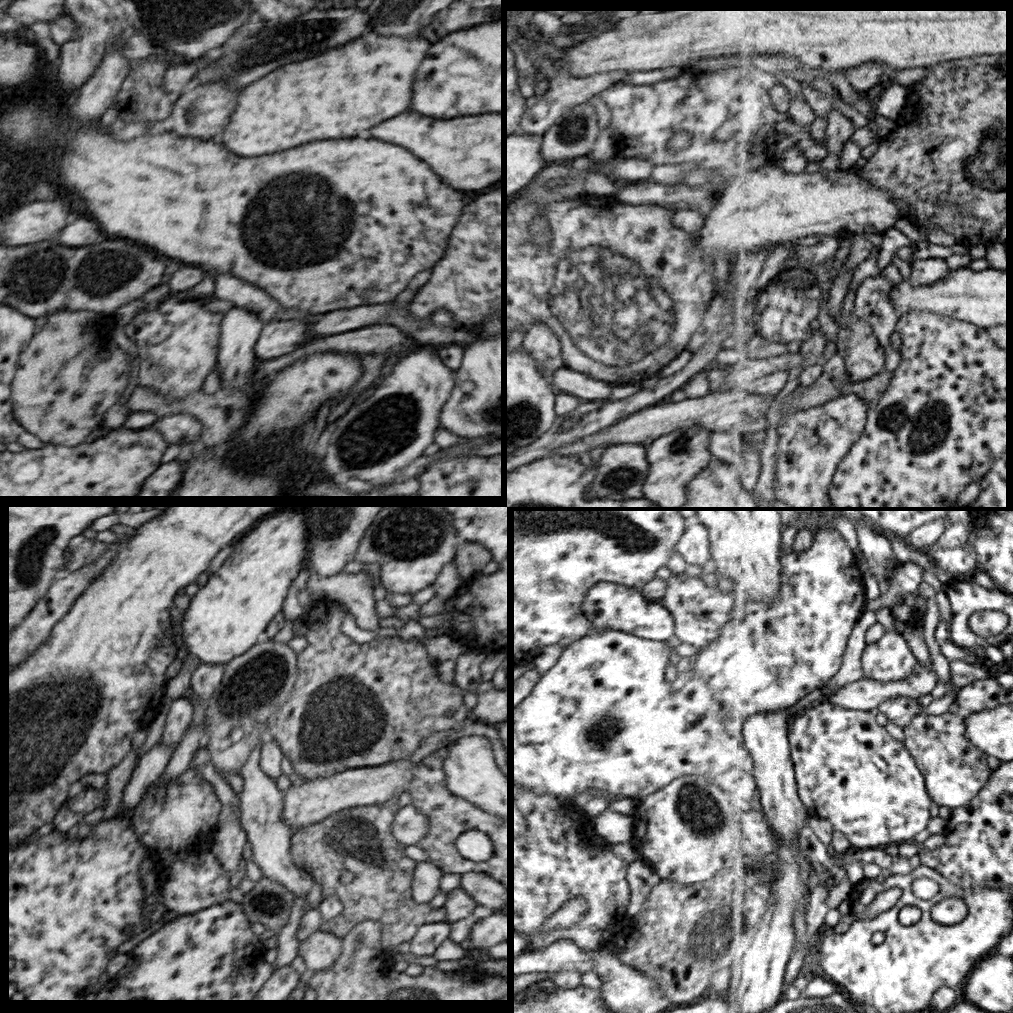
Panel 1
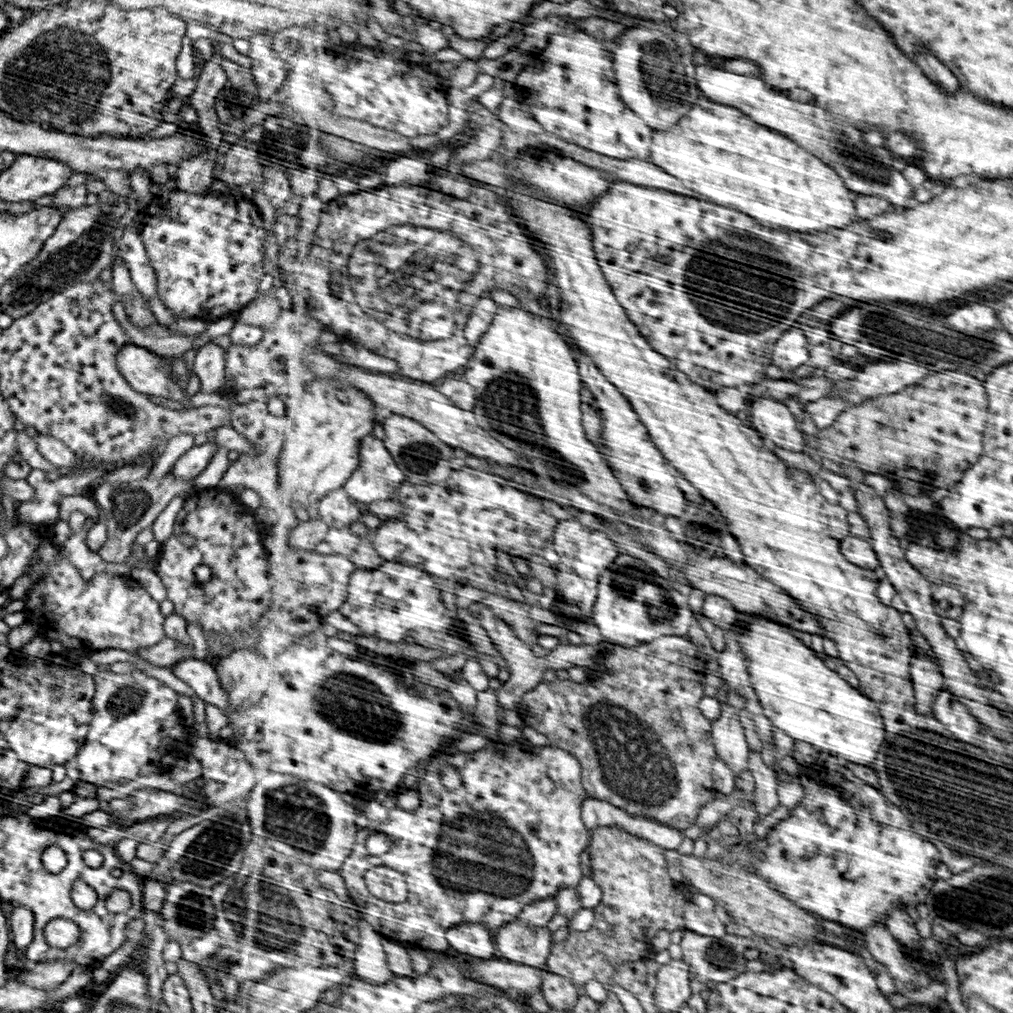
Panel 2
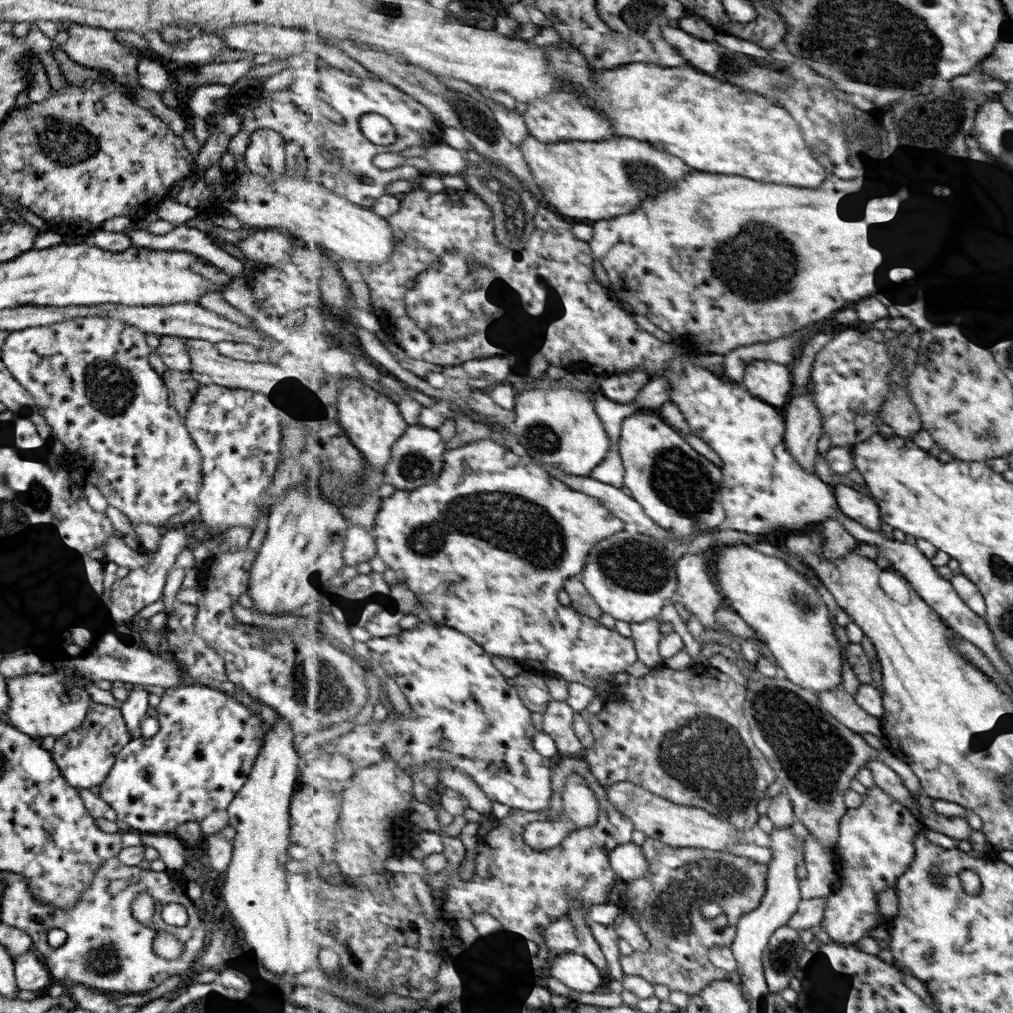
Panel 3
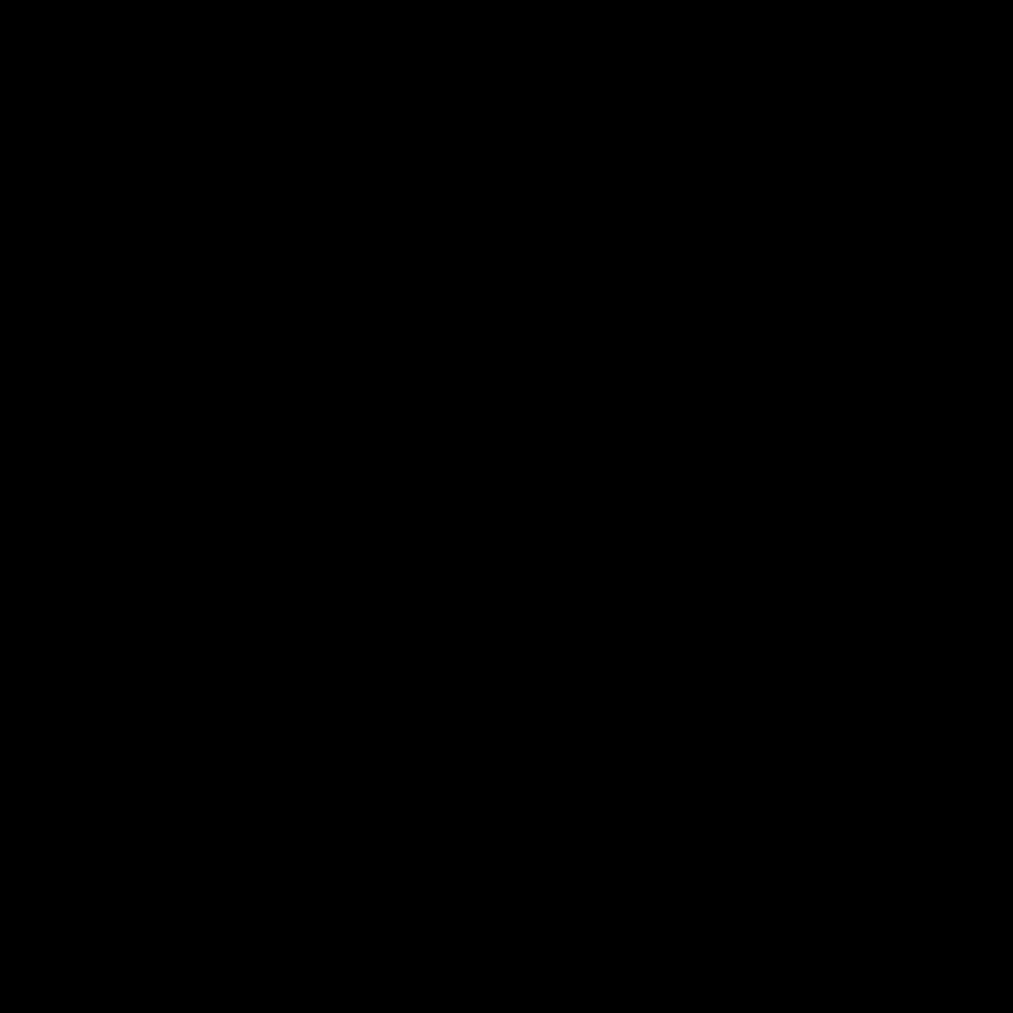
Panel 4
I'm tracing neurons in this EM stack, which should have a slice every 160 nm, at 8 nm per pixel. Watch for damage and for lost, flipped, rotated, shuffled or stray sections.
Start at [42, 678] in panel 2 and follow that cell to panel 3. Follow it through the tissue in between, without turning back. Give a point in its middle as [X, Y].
[84, 757]

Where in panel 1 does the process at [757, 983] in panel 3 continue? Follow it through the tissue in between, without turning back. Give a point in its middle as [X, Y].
[260, 803]

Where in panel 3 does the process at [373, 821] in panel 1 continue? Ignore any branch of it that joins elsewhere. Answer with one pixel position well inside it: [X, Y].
[669, 901]

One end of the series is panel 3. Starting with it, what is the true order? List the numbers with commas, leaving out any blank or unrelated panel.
3, 1, 2

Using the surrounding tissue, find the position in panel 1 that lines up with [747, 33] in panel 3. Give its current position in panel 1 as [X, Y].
[307, 0]

